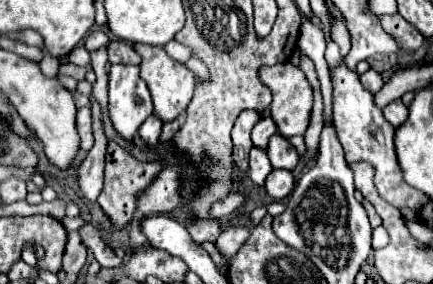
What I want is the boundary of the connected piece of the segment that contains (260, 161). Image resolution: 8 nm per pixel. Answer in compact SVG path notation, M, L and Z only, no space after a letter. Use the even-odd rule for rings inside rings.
M252 147L250 151L250 179L256 183L256 185L264 185L268 173L272 171L272 165L268 161L268 155L264 149L258 149L258 147Z

